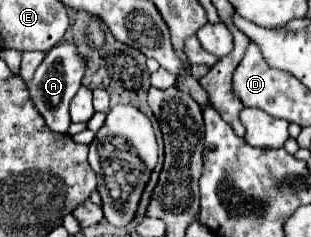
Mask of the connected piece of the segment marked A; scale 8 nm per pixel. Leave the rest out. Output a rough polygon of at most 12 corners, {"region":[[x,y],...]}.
{"region":[[74,42],[54,46],[26,82],[48,128],[66,134],[84,62]]}

